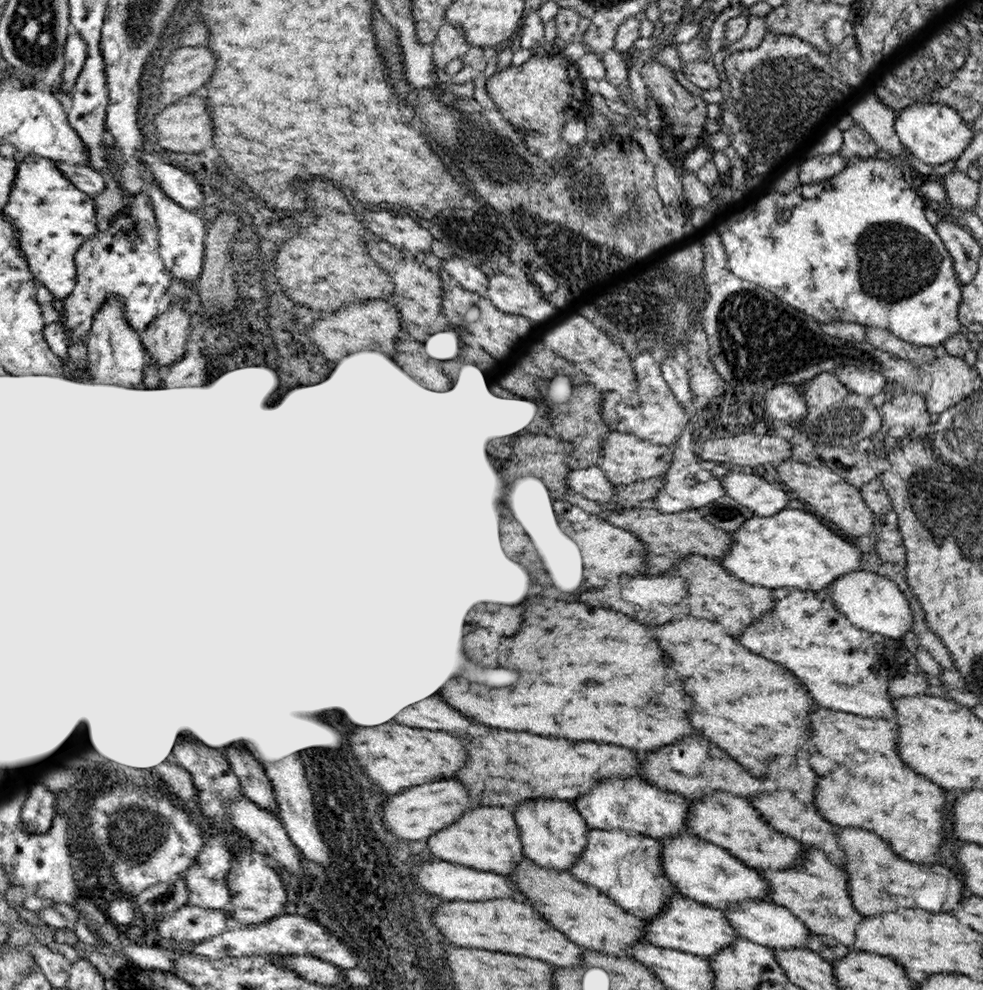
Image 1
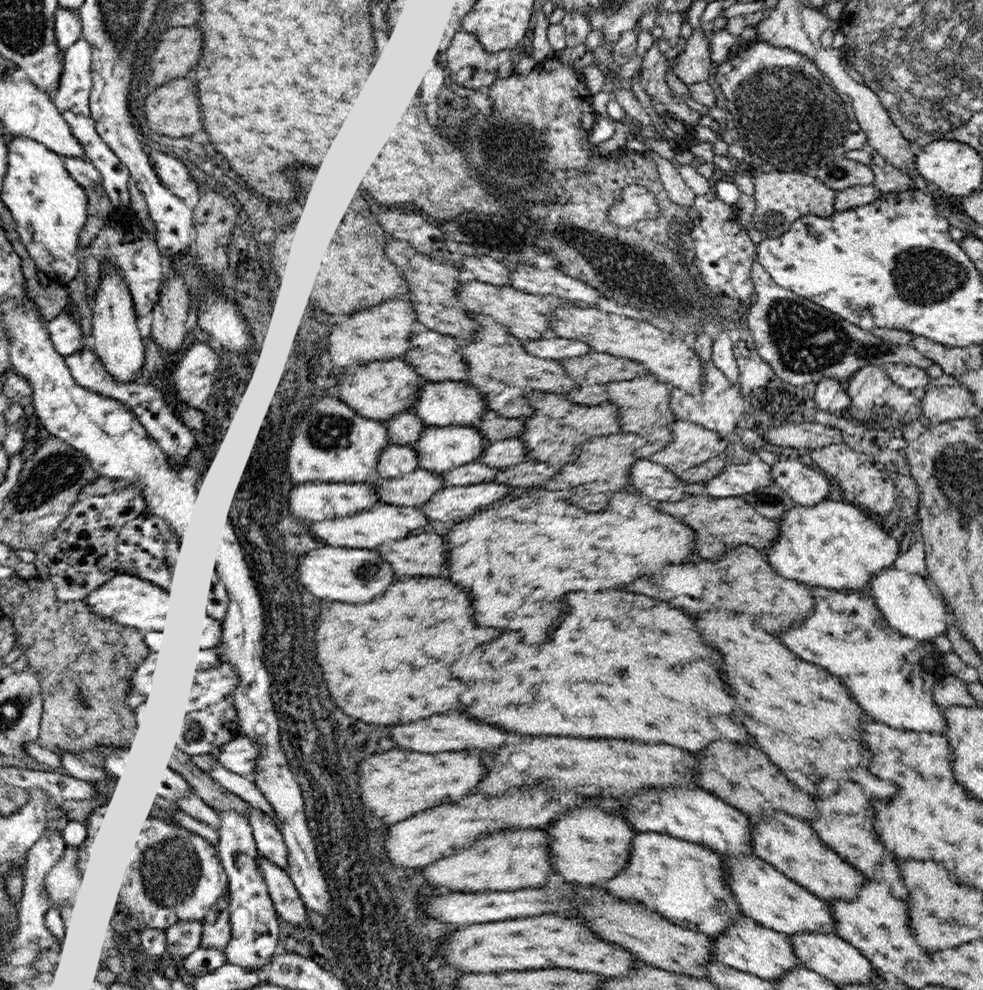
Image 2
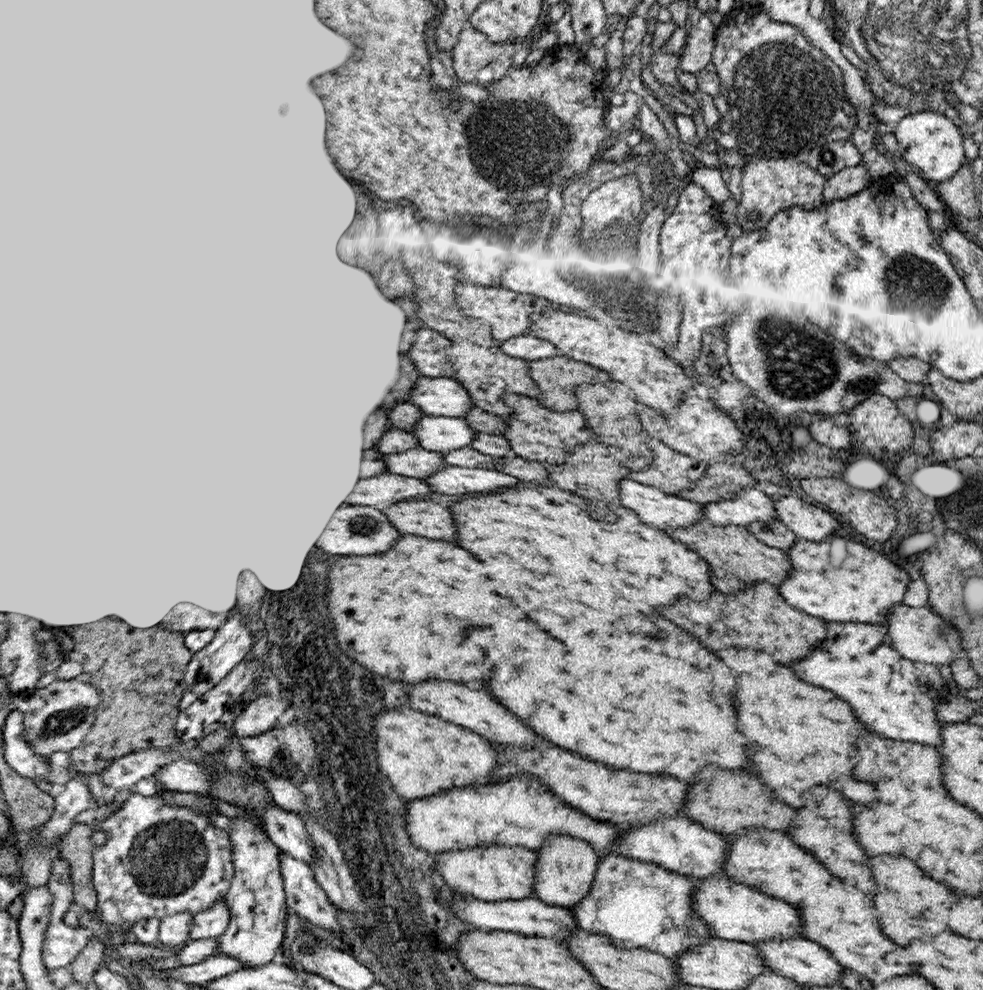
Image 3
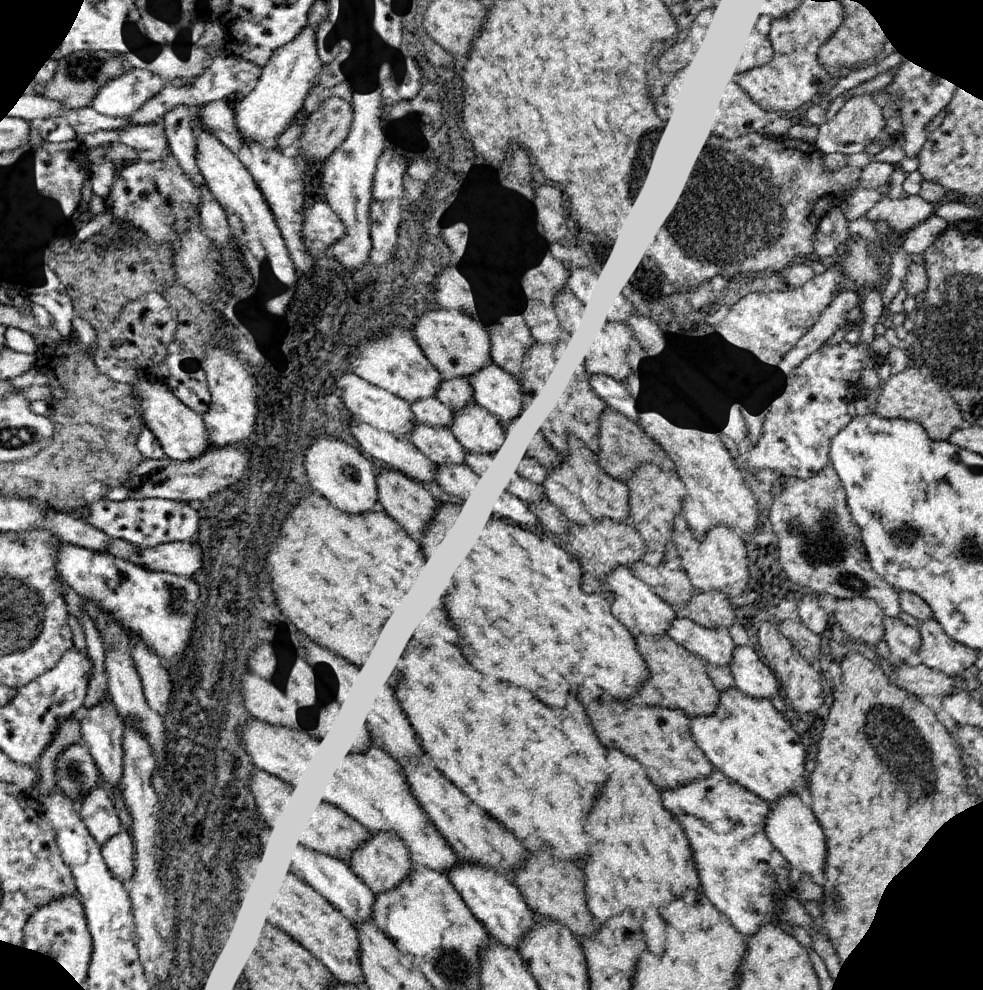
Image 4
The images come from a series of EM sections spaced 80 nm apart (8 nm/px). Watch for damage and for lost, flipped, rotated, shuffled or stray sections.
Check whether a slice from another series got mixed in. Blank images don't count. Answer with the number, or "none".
none

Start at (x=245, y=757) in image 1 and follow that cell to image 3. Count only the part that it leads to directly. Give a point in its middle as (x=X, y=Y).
(x=286, y=830)

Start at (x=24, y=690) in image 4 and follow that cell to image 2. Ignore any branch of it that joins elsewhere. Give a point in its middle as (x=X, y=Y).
(x=255, y=927)

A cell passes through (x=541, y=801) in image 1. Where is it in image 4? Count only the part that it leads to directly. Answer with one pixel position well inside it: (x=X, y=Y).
(x=382, y=862)

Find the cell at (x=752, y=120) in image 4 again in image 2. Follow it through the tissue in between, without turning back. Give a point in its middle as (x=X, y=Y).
(x=466, y=50)

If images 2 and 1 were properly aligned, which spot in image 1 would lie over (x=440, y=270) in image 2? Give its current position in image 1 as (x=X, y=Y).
(x=435, y=279)

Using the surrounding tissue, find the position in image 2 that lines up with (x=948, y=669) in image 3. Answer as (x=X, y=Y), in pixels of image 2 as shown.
(x=957, y=649)

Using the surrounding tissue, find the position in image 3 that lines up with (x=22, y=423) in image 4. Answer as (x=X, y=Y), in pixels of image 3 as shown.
(x=83, y=698)

